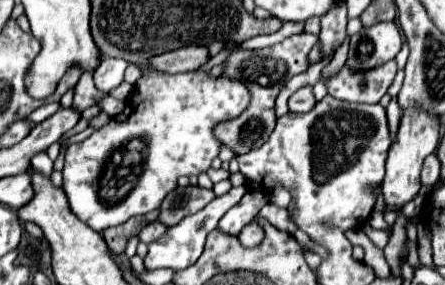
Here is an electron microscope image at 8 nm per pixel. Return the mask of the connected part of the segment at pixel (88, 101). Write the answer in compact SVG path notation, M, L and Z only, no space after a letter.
M81 77L75 89L75 97L73 97L73 109L77 107L77 111L85 111L87 107L93 107L99 103L99 99L103 99L105 93L97 91L95 83L91 77Z

